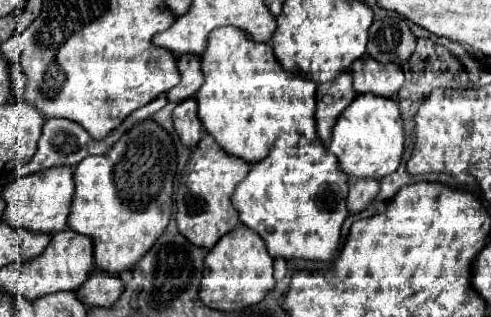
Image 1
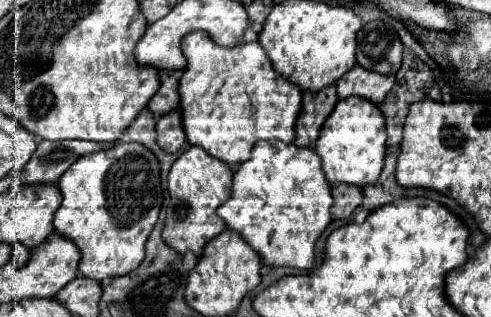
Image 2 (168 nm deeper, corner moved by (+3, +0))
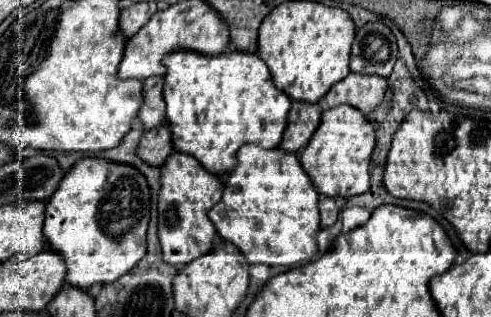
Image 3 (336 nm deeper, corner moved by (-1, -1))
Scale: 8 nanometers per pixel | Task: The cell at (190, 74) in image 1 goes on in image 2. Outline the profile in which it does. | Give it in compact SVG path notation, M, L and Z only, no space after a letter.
M168 70L160 72L160 90L156 96L148 102L148 108L154 116L164 116L170 110L176 110L180 106L180 94L178 94L178 82L182 78L184 70Z

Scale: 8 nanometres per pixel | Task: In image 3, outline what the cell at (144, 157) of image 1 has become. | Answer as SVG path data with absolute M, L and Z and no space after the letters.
M80 159L46 201L44 237L66 263L66 283L78 289L120 279L144 257L150 189L140 171L106 159Z

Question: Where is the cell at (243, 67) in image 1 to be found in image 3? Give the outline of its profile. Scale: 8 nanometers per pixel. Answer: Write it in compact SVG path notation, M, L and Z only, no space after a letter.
M228 51L222 55L170 53L164 57L166 121L172 133L172 145L200 161L212 175L226 175L236 165L236 149L246 143L272 149L284 133L290 99L270 81L270 71L256 53Z

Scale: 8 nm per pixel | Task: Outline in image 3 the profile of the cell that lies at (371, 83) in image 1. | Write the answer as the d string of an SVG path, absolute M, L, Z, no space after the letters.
M350 73L348 77L344 77L336 85L332 85L332 89L326 93L324 101L328 107L348 103L348 105L356 107L358 111L362 111L364 115L368 115L376 105L380 105L386 89L388 89L388 83L384 77Z

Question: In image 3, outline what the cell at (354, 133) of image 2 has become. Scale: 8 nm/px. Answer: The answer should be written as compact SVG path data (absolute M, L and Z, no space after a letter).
M350 105L324 109L318 129L300 153L300 165L320 195L346 199L362 195L370 189L370 155L374 143L376 133L372 133L368 119L358 109L352 109Z

